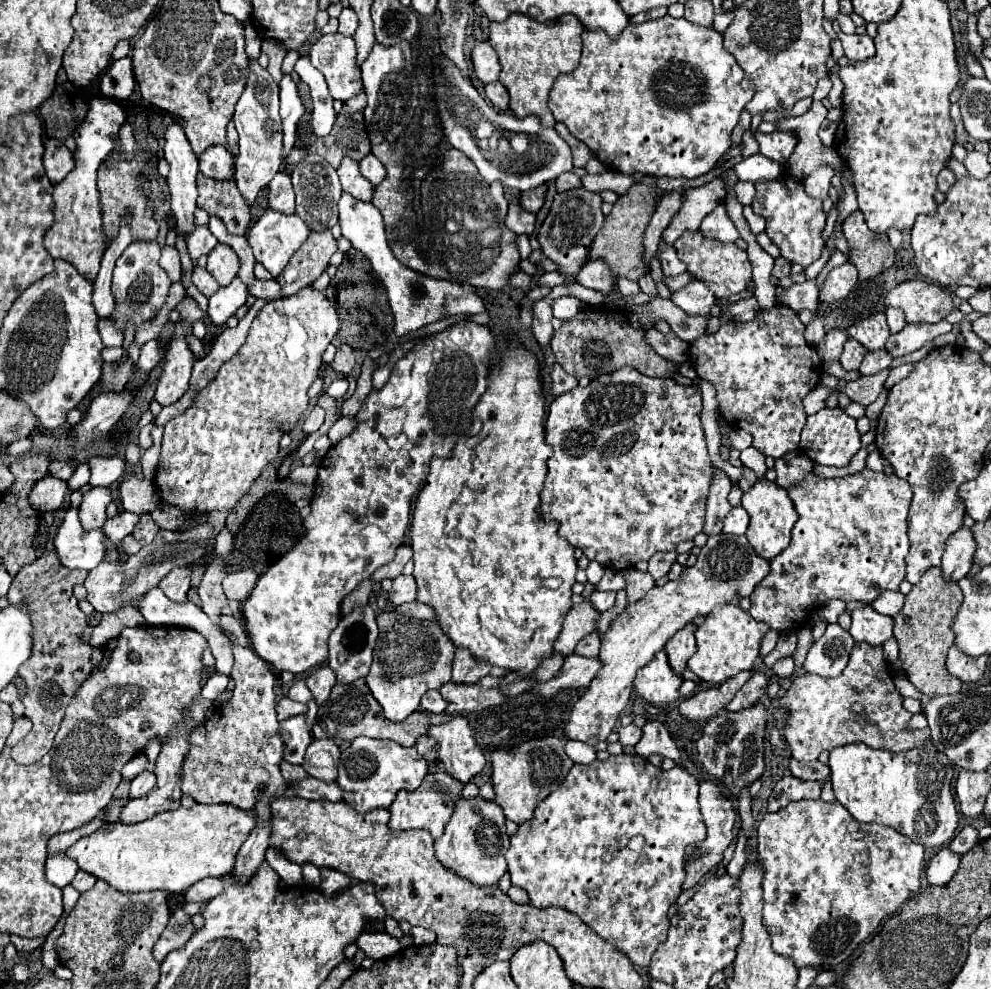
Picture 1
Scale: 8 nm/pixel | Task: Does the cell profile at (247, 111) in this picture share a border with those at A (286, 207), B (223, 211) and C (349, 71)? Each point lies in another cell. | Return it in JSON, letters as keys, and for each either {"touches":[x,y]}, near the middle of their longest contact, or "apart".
{"A":{"touches":[271,179]},"B":{"touches":[240,193]},"C":"apart"}

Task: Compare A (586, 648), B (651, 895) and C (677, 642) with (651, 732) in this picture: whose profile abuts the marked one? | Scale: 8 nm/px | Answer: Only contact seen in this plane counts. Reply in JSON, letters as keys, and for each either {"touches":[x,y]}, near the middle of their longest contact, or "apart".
{"A":"apart","B":{"touches":[641,755]},"C":"apart"}

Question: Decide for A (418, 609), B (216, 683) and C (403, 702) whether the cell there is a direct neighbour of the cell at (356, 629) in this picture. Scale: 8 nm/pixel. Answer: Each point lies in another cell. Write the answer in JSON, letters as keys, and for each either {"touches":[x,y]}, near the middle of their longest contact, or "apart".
{"A":"apart","B":"apart","C":{"touches":[374,644]}}

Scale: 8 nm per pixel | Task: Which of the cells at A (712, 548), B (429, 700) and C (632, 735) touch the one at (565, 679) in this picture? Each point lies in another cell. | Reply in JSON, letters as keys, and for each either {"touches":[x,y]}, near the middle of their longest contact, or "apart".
{"A":{"touches":[597,673]},"B":"apart","C":"apart"}

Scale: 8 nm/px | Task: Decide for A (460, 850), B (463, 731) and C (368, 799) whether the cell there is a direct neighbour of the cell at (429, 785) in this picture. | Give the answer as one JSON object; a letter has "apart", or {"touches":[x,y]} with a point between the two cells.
{"A":{"touches":[450,818]},"B":{"touches":[455,778]},"C":{"touches":[408,790]}}

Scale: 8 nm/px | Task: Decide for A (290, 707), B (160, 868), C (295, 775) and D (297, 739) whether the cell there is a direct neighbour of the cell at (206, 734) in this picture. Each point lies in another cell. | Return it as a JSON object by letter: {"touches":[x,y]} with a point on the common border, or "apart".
{"A":{"touches":[276,712]},"B":{"touches":[226,803]},"C":{"touches":[281,774]},"D":{"touches":[282,739]}}

